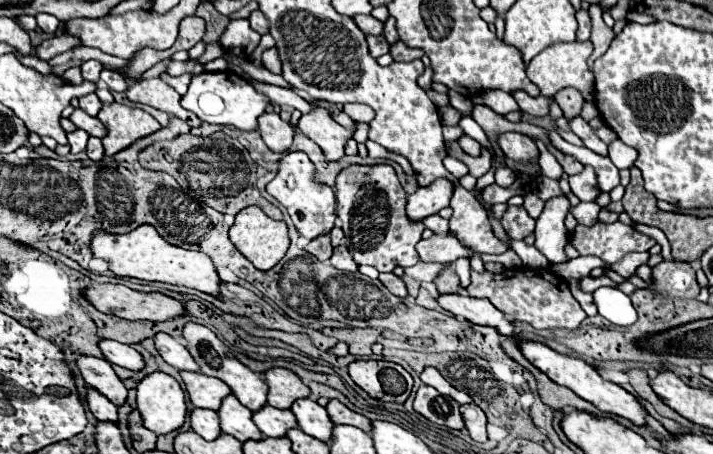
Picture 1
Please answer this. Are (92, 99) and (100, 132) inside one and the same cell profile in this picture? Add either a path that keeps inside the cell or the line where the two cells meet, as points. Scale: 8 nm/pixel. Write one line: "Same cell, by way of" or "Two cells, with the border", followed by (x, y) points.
Two cells, with the border (79, 107), (82, 110), (84, 110), (84, 112), (87, 112), (92, 116), (97, 116)

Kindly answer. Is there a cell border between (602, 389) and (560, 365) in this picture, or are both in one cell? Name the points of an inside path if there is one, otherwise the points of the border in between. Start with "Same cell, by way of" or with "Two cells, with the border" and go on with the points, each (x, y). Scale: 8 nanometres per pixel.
Same cell, by way of (579, 386)

